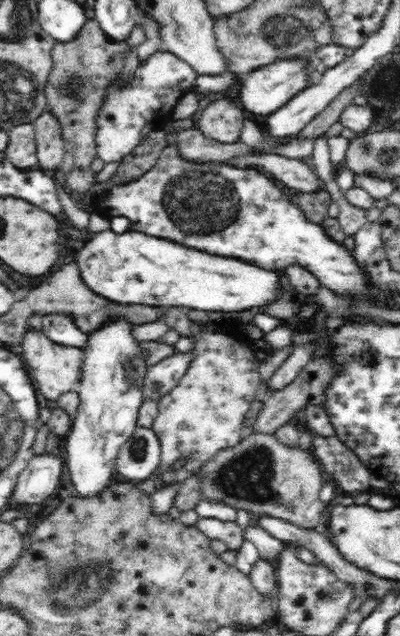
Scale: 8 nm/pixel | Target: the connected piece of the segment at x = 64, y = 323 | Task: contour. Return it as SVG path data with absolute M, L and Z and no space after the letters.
M60 314L42 315L44 333L52 342L63 346L82 349L86 344L87 334L81 332L78 326L66 316Z

